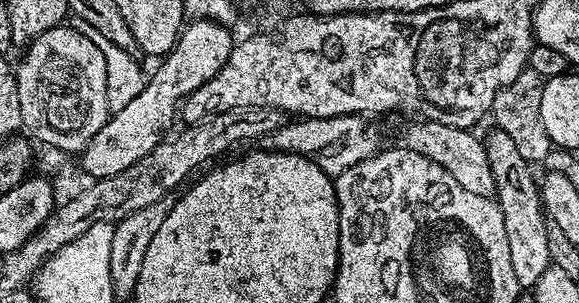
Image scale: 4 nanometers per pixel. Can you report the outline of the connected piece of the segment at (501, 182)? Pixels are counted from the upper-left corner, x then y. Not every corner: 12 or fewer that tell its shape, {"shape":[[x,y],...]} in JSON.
{"shape":[[498,127],[485,137],[513,275],[552,268],[540,182]]}

